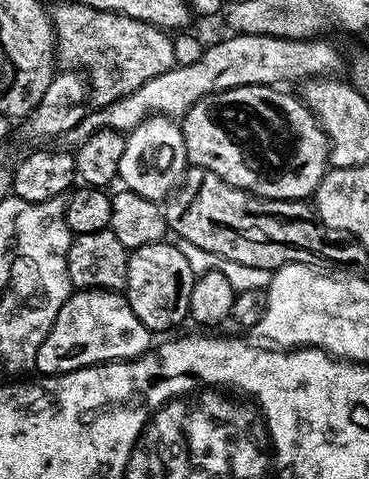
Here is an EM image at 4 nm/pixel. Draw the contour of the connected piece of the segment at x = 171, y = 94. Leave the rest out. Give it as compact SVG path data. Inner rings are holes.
M232 33L229 39L205 46L202 57L194 65L177 65L158 77L150 77L134 93L99 109L89 110L87 115L62 137L65 148L75 149L94 133L118 131L129 133L152 115L183 117L198 100L207 95L222 93L235 87L259 87L261 85L292 85L295 79L307 81L317 77L332 77L340 67L340 51L327 38L296 40L278 36L245 35Z

